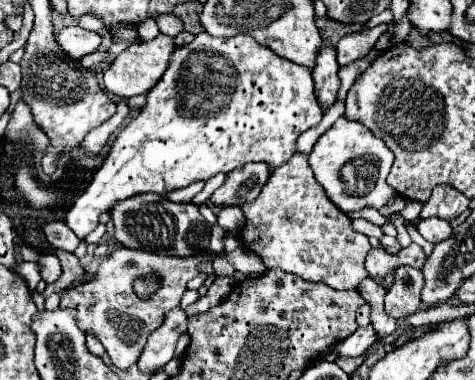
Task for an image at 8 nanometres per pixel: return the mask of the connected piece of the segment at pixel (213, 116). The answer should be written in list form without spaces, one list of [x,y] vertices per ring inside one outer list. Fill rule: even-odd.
[[[201,32],[191,44],[175,48],[165,74],[147,92],[147,104],[119,130],[91,184],[69,208],[65,224],[77,234],[77,238],[85,238],[97,228],[103,212],[133,194],[155,192],[163,196],[199,180],[207,182],[219,172],[233,172],[251,162],[265,162],[273,172],[297,152],[295,140],[299,134],[317,126],[321,118],[323,106],[315,94],[311,68],[277,56],[247,34],[213,38],[207,32]]]

